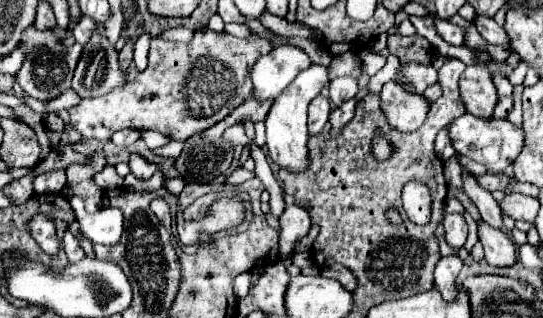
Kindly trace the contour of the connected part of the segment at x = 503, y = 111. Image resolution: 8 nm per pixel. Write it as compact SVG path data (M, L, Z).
M498 72L492 76L492 80L498 90L498 102L494 106L494 116L508 116L508 112L512 108L512 84L508 82L506 76L502 76Z

